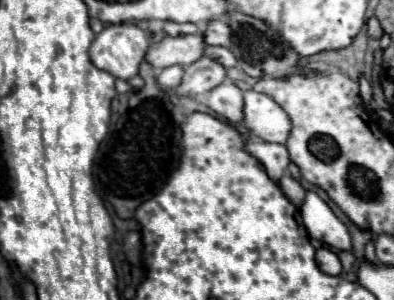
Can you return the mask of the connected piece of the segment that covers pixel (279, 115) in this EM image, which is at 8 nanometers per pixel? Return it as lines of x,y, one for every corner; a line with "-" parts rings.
244,92
244,120
242,126
264,142
286,144
290,134
288,114
266,94

